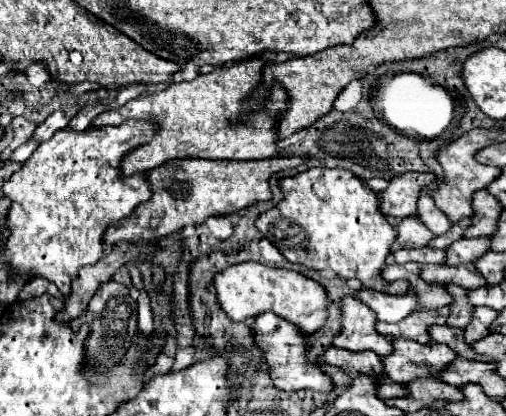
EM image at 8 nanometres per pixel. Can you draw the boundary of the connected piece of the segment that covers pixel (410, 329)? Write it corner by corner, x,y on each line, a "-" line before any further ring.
449,307
437,309
437,311
415,311
401,323
377,323
377,331
389,339
407,337
417,343
431,343
429,339
429,327
431,325
445,325
449,317

